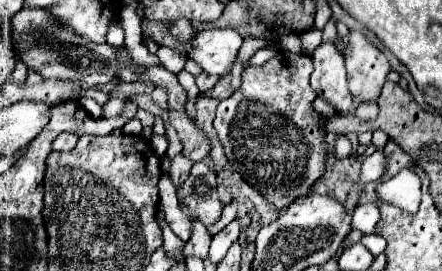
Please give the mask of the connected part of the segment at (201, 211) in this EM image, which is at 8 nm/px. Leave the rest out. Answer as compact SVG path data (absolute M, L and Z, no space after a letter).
M197 162L193 164L189 178L177 188L177 198L189 208L191 216L205 226L213 226L223 210L215 178L215 172L205 162Z

